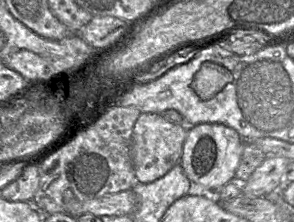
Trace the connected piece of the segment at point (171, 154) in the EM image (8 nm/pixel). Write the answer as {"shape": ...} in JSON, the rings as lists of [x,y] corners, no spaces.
{"shape":[[[141,113],[134,125],[131,148],[137,182],[151,183],[178,164],[186,137],[187,124],[175,124],[158,113]]]}

